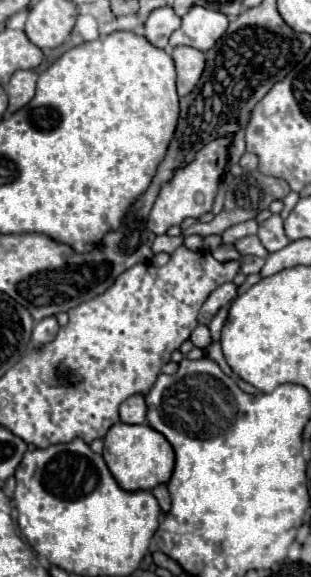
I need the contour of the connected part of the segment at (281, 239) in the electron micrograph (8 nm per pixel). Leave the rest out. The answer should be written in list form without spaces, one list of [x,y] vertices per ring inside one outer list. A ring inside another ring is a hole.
[[[272,214],[266,222],[260,224],[258,228],[258,238],[264,244],[264,248],[272,254],[276,250],[282,250],[284,246],[290,244],[290,240],[284,234],[284,226],[282,226],[282,218],[280,214]]]

